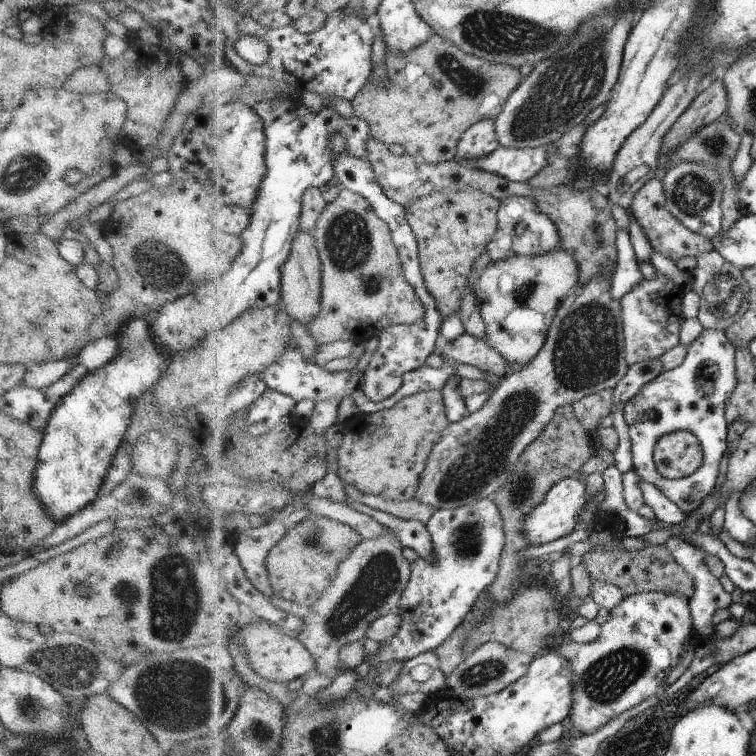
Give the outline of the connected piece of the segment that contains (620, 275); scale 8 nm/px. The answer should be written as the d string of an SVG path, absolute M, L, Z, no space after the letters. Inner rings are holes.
M617 230L616 237L616 270L612 275L611 295L613 300L620 300L626 292L638 286L644 276L640 272L640 261L637 259L631 238L626 230Z

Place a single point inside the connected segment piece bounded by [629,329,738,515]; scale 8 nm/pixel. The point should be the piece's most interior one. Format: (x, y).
(692, 397)

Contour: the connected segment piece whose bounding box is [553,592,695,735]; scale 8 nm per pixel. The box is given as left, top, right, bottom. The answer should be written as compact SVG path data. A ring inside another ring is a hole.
M665 592L636 593L624 597L618 606L612 608L609 617L602 624L600 634L594 642L575 643L565 638L553 649L570 662L572 670L572 709L566 724L580 735L592 734L598 726L610 718L638 706L650 696L660 696L666 690L666 674L674 668L686 646L691 642L694 620L691 618L690 600L686 596Z

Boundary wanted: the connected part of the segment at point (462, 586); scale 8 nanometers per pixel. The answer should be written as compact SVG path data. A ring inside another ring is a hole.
M482 498L474 504L460 506L456 510L437 509L428 522L433 536L433 548L436 550L438 564L428 564L426 558L420 557L413 563L413 577L404 592L402 604L397 612L404 620L400 632L383 643L382 650L374 654L370 665L390 660L406 661L438 650L460 628L460 623L467 618L480 592L495 581L504 550L504 532L502 519L498 514L494 500Z

